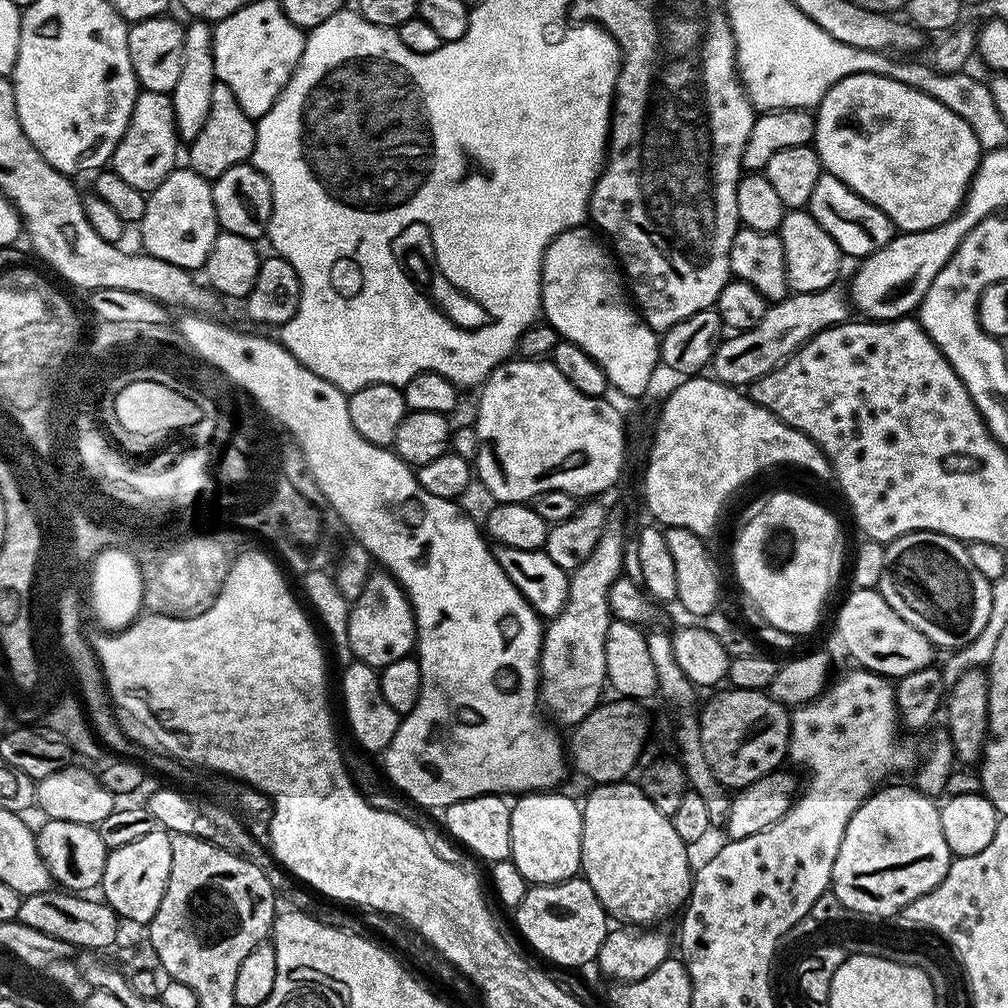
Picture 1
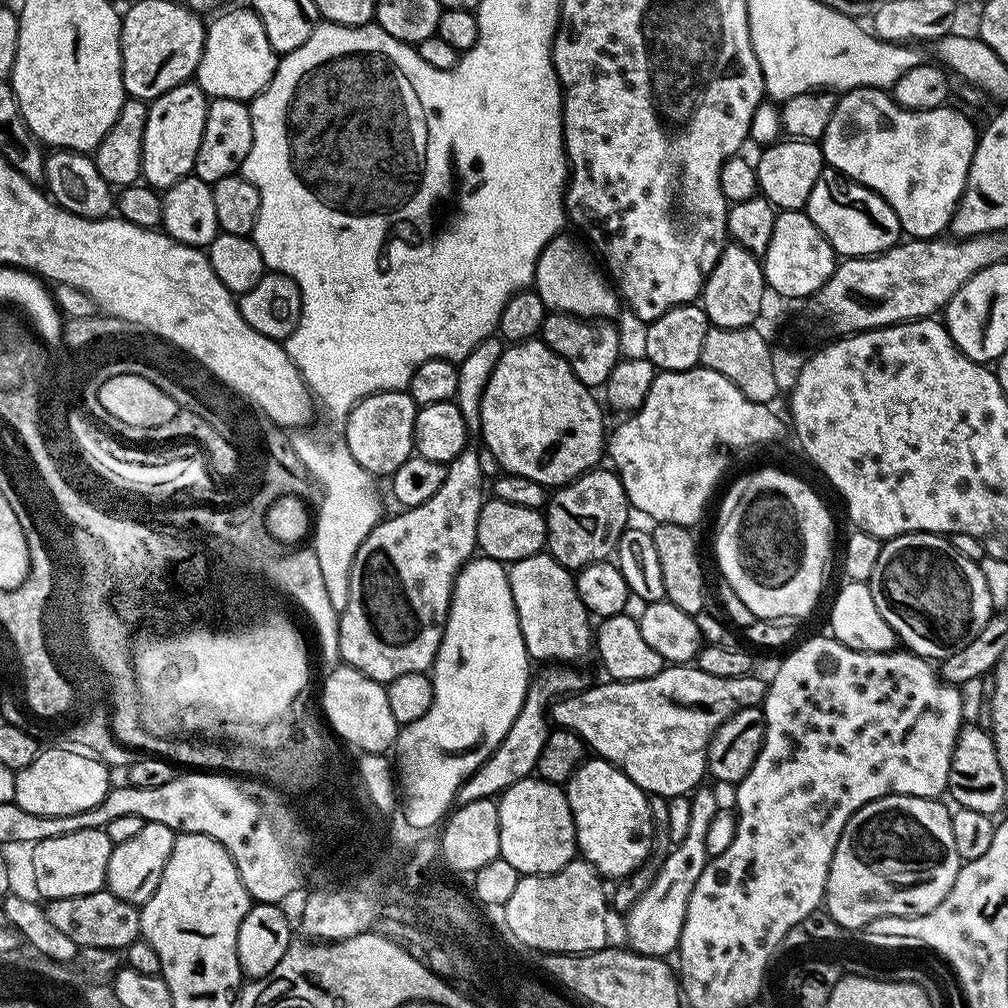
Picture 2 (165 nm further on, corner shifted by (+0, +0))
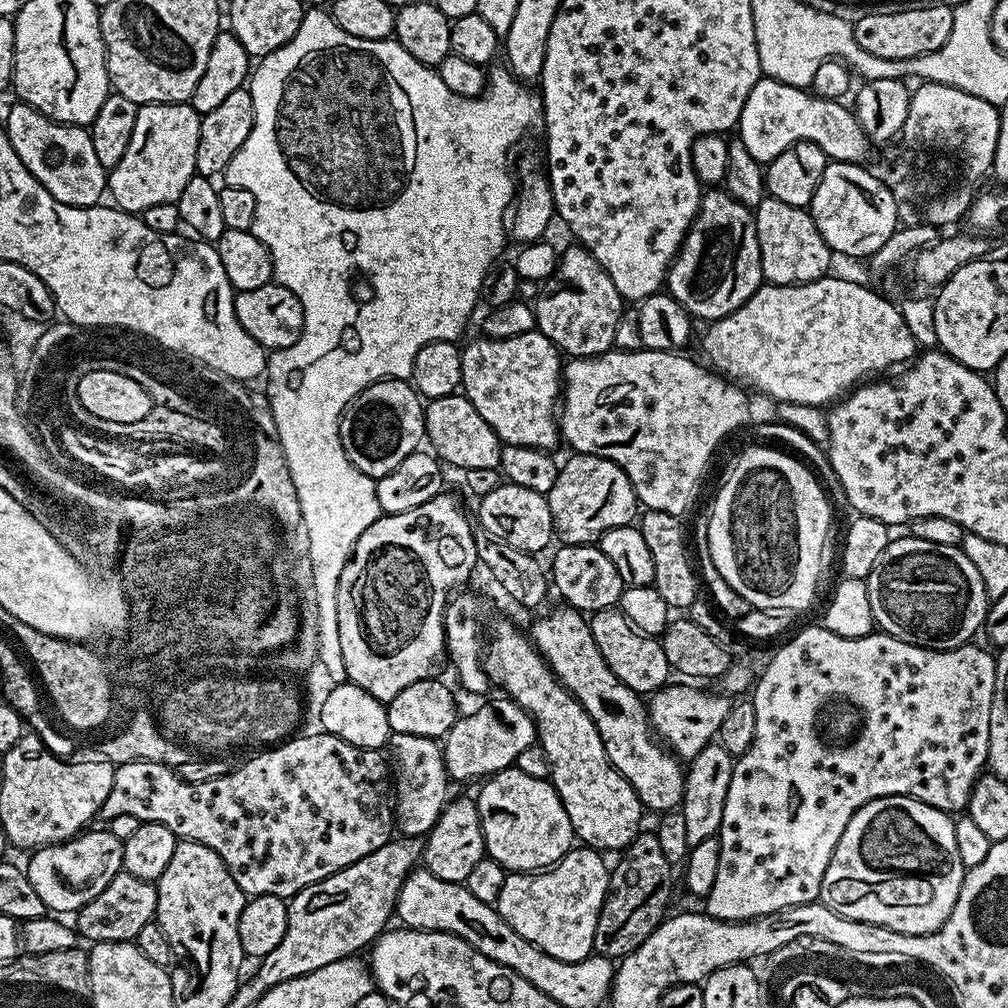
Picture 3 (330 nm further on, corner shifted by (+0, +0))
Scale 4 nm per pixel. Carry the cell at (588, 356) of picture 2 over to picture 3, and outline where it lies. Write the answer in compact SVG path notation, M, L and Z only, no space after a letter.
M573 246L562 252L562 263L543 285L544 293L534 303L536 328L568 358L600 356L613 351L626 301L618 294L610 274L584 248Z

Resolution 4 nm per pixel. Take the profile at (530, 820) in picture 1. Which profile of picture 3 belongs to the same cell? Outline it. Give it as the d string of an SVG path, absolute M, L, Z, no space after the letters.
M513 766L487 777L480 786L480 793L475 793L474 799L482 822L484 850L505 870L547 870L572 851L574 833L570 818L551 782L530 778L530 774L522 774L522 770Z

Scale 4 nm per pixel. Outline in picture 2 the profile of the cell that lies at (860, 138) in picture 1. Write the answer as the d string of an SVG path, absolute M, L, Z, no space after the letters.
M861 86L852 89L851 92L845 92L837 99L836 109L830 118L830 126L826 126L822 137L822 147L824 150L824 159L827 167L835 168L844 176L849 176L852 180L857 180L862 186L874 190L884 201L898 214L898 222L901 229L912 238L936 238L941 235L940 232L949 227L952 223L952 216L960 204L960 195L964 192L966 178L970 170L970 162L974 158L974 150L978 139L978 128L975 128L966 117L960 112L955 112L952 106L942 108L930 108L927 110L917 110L915 108L903 108L892 99L891 95L880 86Z

